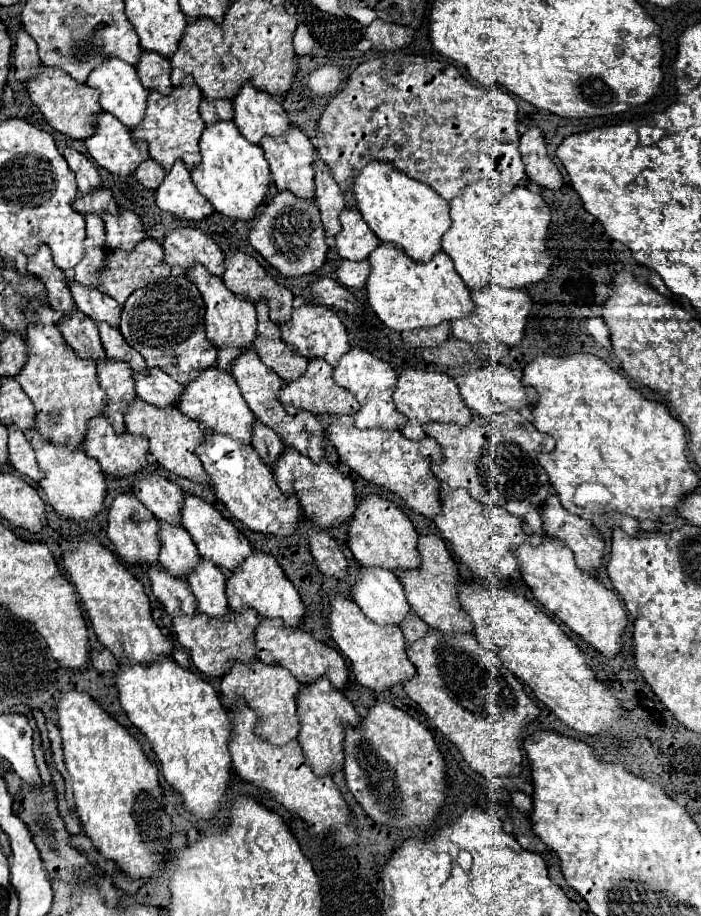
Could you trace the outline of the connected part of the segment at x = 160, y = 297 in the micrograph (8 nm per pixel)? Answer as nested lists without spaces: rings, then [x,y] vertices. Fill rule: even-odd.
[[[171,275],[129,295],[123,305],[119,329],[127,343],[143,355],[147,367],[159,367],[185,385],[193,377],[193,369],[209,367],[217,359],[217,347],[205,335],[203,315],[205,303],[197,287],[183,275]]]

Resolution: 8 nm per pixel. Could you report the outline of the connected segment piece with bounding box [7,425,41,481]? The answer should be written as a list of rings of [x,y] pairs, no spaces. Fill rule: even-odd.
[[[7,425],[7,429],[9,429],[9,463],[21,475],[27,475],[29,479],[39,481],[41,479],[41,469],[37,465],[33,447],[27,441],[25,433],[17,425]]]

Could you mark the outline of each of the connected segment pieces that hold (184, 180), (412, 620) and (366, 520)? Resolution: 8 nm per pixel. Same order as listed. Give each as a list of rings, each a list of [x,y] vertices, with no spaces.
[[[177,159],[175,165],[167,171],[155,195],[159,209],[169,211],[181,219],[199,221],[213,213],[213,205],[209,205],[209,201],[197,191],[189,169],[181,159]]]
[[[409,613],[409,615],[405,617],[405,621],[401,623],[401,631],[403,631],[403,635],[405,635],[407,645],[411,645],[411,643],[417,641],[419,637],[423,637],[427,629],[429,629],[429,627],[425,625],[425,621],[423,621],[421,617],[417,617],[415,613]]]
[[[385,495],[357,497],[357,509],[349,519],[349,549],[357,563],[385,567],[391,571],[415,569],[419,565],[417,531],[409,517]]]

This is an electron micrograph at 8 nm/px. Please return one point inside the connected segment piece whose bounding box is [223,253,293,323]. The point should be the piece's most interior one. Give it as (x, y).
(243, 275)

